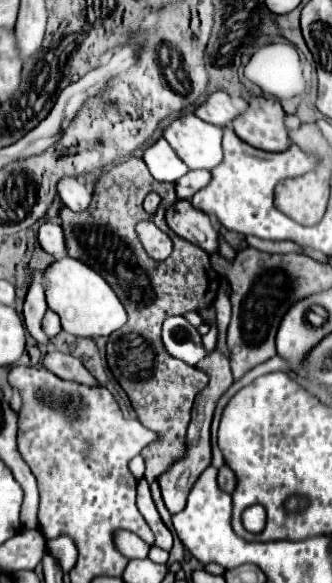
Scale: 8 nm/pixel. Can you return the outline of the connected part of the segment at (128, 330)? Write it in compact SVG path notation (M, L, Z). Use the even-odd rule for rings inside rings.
M129 158L127 162L101 174L95 184L93 202L85 212L71 212L69 208L61 210L61 226L65 230L69 256L79 258L103 274L129 314L127 324L109 336L107 364L129 396L141 424L161 436L159 442L151 442L141 450L147 466L145 480L149 484L155 482L159 474L167 472L171 464L175 464L187 452L185 434L191 420L189 414L195 396L207 386L209 380L203 370L167 354L161 342L161 324L171 314L187 314L207 308L210 305L207 302L210 282L221 281L211 266L209 254L199 246L179 238L167 226L165 212L175 202L175 184L155 182L141 158ZM149 192L157 192L161 196L161 206L153 216L143 210L143 200ZM143 218L153 218L157 228L171 238L173 254L167 260L153 260L141 246L135 226Z

